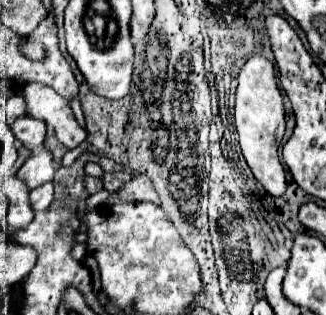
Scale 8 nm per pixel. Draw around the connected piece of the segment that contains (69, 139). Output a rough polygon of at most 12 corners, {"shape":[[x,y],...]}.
{"shape":[[51,86],[17,88],[27,114],[53,128],[59,142],[75,148],[87,138],[69,100]]}

